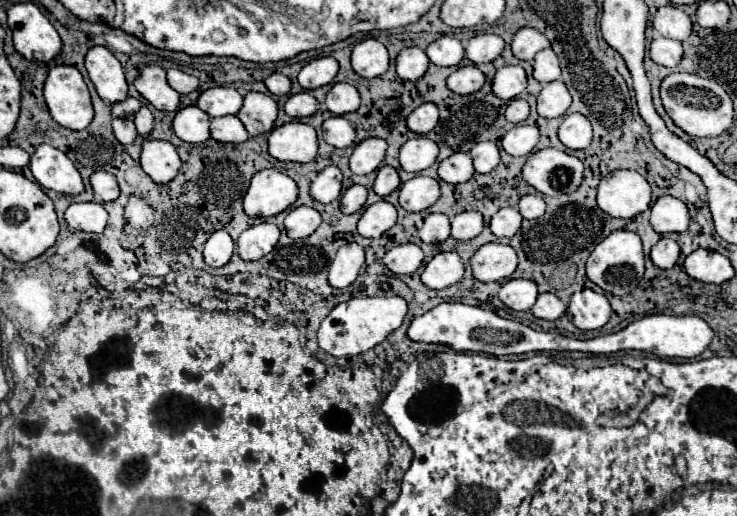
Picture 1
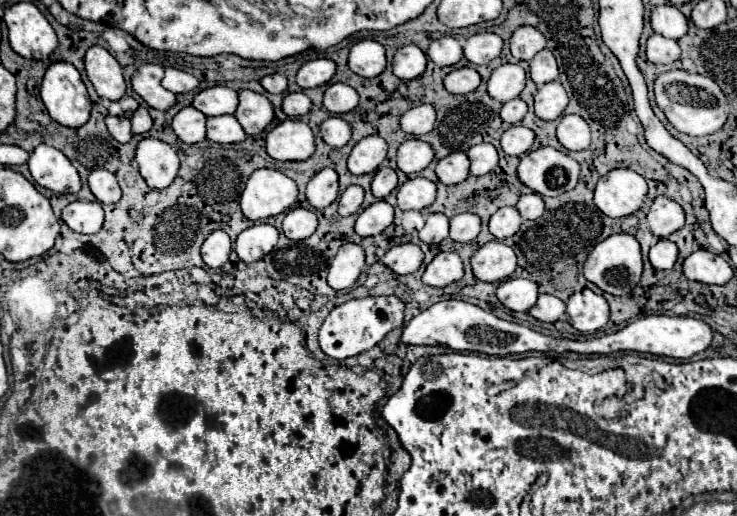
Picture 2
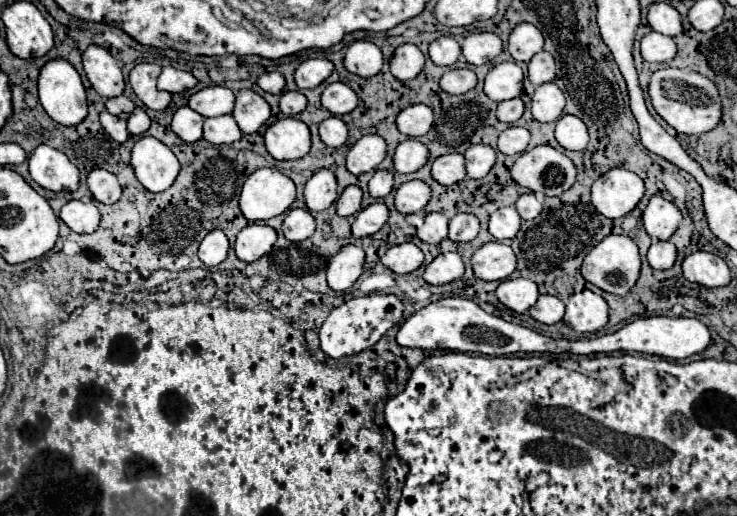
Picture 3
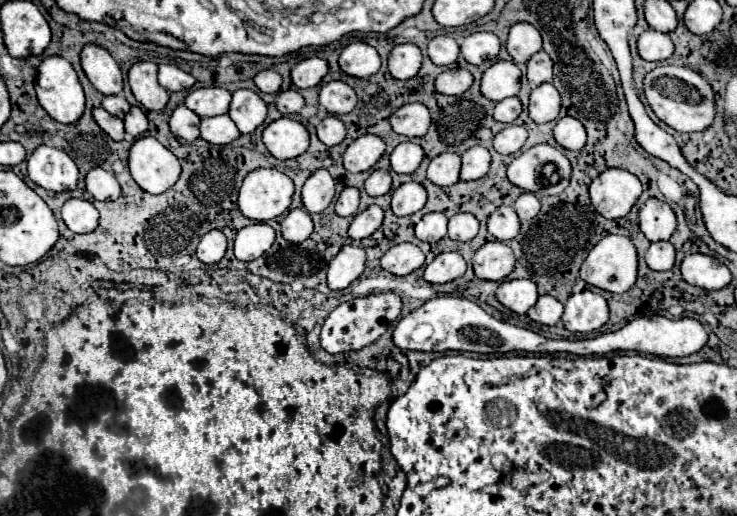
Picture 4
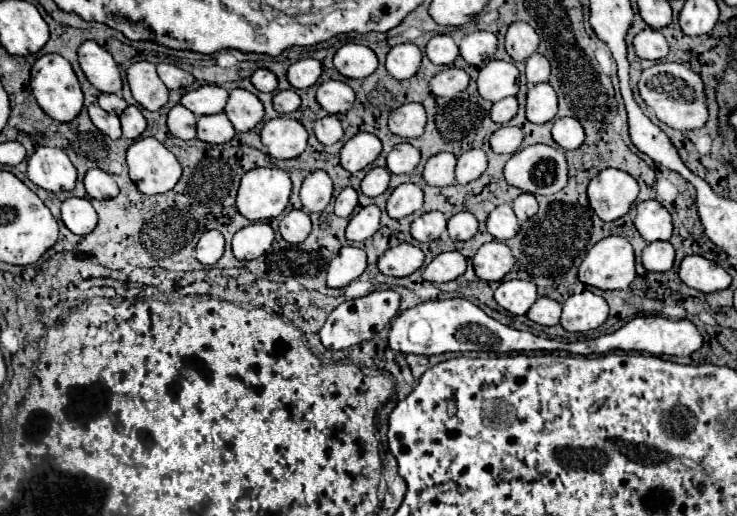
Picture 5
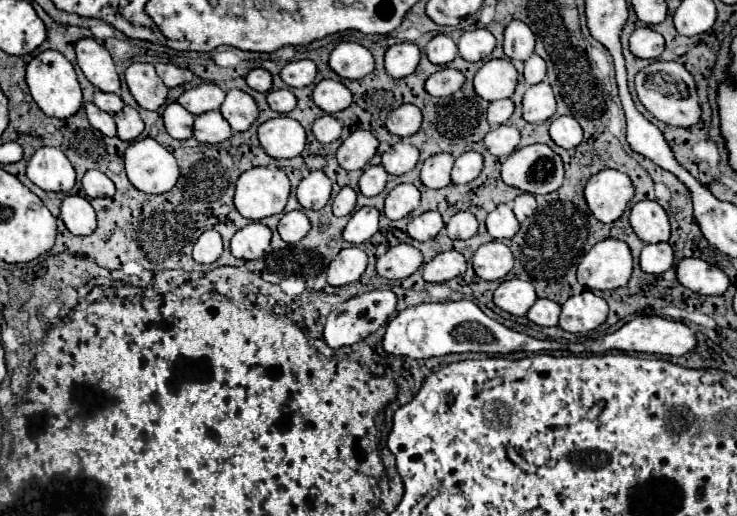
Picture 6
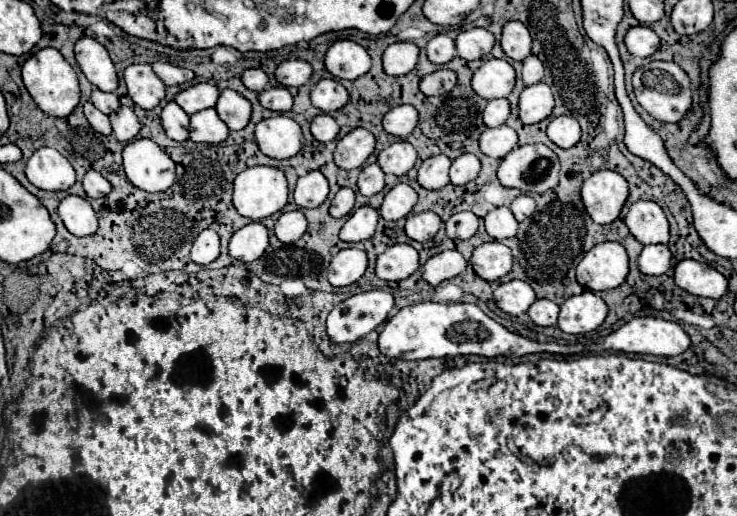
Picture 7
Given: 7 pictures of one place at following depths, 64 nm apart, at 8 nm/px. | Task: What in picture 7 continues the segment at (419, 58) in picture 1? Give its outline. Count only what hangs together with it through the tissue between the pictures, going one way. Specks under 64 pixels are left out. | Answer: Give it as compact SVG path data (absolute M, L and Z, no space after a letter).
M396 42L390 44L384 52L382 64L388 76L404 76L412 72L418 62L418 46L412 42Z

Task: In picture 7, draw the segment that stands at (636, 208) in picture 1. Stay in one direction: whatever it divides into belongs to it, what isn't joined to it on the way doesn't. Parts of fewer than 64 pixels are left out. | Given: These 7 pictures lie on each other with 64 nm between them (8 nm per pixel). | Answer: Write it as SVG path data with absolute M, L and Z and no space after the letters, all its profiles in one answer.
M614 170L594 172L584 180L582 200L596 224L610 224L620 216L628 198L628 182Z

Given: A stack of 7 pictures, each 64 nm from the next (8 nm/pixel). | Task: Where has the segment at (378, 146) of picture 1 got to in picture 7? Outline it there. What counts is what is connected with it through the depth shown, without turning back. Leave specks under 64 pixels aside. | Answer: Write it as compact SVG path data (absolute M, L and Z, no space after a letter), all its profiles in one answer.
M354 128L338 142L334 150L334 160L344 170L362 168L362 164L374 152L374 146L376 146L376 138L372 136L372 132L364 128Z

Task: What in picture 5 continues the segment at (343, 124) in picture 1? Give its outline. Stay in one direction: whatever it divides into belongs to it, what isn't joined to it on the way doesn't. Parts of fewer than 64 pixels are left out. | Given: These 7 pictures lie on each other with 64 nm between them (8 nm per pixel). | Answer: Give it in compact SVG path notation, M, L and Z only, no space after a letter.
M324 116L314 122L314 134L322 144L336 144L344 136L344 130L336 116Z

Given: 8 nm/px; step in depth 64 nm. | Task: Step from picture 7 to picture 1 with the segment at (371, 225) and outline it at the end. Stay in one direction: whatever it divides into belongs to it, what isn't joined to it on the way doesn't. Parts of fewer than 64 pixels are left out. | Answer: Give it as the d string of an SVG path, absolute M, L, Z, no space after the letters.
M380 200L364 210L358 222L358 232L364 238L380 238L386 230L390 230L396 224L396 218L398 218L396 208L390 202Z

